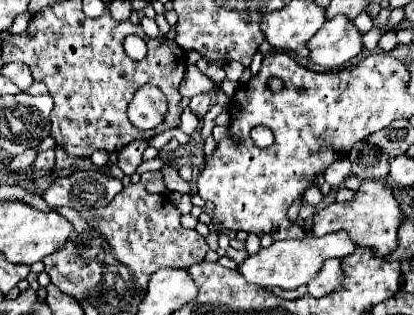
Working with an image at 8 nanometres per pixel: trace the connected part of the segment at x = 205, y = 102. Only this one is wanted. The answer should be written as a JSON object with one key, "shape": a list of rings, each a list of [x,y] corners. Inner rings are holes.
{"shape":[[[198,94],[190,100],[190,110],[194,112],[194,116],[198,120],[202,120],[202,116],[210,110],[210,96],[208,94]]]}

